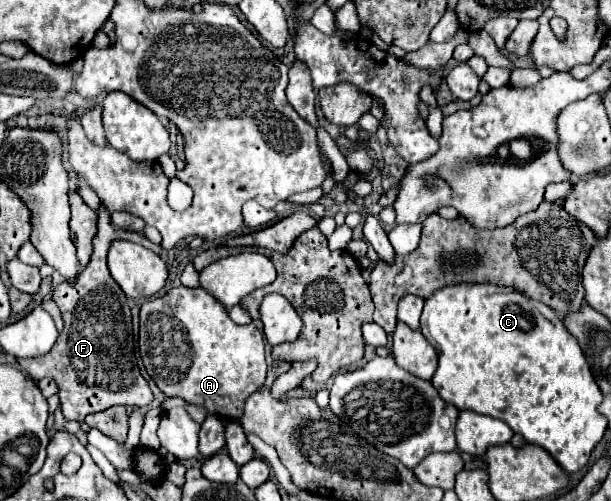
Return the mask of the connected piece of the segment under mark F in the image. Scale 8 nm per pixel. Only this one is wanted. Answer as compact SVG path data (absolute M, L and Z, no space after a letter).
M104 203L98 209L98 233L92 241L94 251L90 263L76 275L76 281L62 281L54 289L54 301L62 313L64 329L52 351L38 359L18 359L20 367L36 381L48 377L58 385L60 409L70 421L84 421L86 415L104 411L112 405L140 405L146 407L154 401L148 381L140 375L134 357L132 317L122 289L112 281L106 267L106 253L112 239L128 239L140 243L156 253L160 245L150 243L142 233L116 229L110 221L110 213Z

